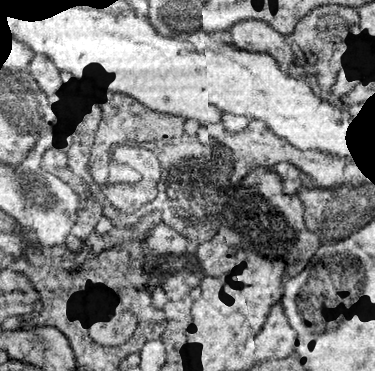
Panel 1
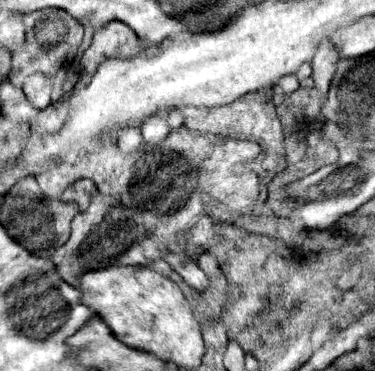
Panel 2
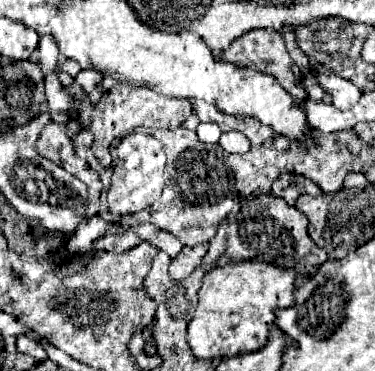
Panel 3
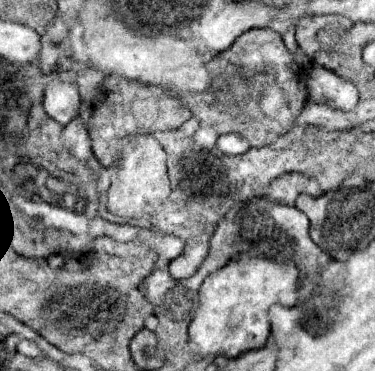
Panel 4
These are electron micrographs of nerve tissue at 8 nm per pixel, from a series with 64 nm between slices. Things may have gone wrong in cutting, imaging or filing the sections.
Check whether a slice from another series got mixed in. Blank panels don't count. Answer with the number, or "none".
none

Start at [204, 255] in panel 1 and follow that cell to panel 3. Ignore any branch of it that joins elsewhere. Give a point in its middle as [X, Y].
[266, 228]

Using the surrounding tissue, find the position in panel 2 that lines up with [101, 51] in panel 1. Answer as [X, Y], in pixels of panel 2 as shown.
[275, 44]

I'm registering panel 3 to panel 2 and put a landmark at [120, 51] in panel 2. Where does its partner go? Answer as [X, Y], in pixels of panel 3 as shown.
[250, 59]

